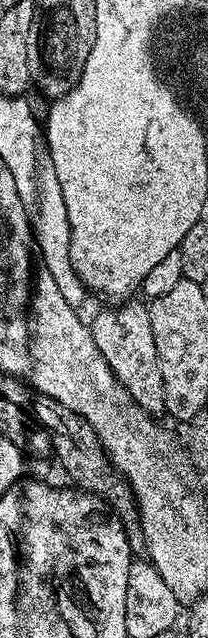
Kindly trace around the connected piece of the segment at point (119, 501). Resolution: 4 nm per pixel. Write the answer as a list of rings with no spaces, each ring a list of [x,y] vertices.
[[[39,394],[33,397],[32,408],[30,407],[31,415],[41,428],[48,429],[48,435],[52,438],[54,457],[56,456],[57,462],[64,467],[65,474],[73,480],[69,481],[83,491],[94,494],[104,501],[109,509],[115,510],[124,522],[124,529],[128,532],[128,541],[133,553],[143,553],[145,551],[144,535],[140,529],[136,499],[132,497],[132,488],[108,461],[102,442],[98,442],[98,434],[94,434],[90,422],[66,410],[66,406],[62,406],[62,402],[54,402],[54,398]]]

